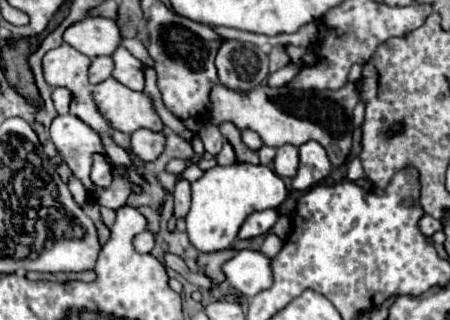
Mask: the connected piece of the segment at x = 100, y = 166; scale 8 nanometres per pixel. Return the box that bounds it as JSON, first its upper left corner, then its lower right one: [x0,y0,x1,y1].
[91,154,121,188]

